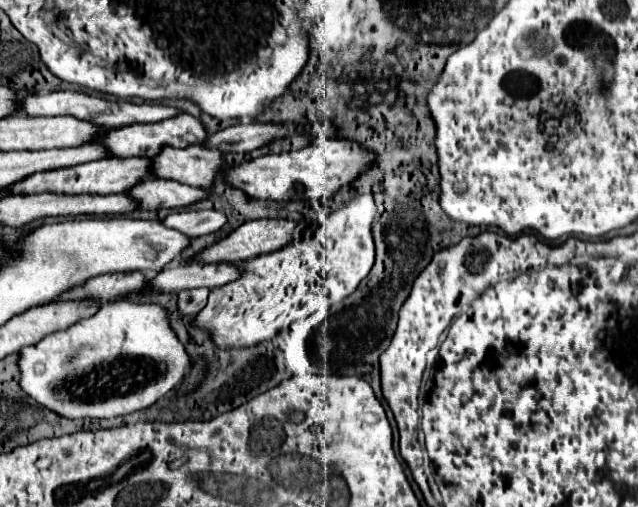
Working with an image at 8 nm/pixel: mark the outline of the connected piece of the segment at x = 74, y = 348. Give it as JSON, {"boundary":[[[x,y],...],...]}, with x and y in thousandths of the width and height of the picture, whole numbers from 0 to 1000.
{"boundary":[[[179,594],[172,602],[163,602],[163,609],[157,609],[138,633],[125,633],[125,641],[113,641],[113,649],[82,657],[82,665],[69,665],[56,680],[34,688],[31,763],[63,799],[100,822],[172,826],[235,803],[241,791],[248,791],[279,759],[295,720],[298,708],[288,692],[288,680],[266,649],[260,613],[251,602]]]}

